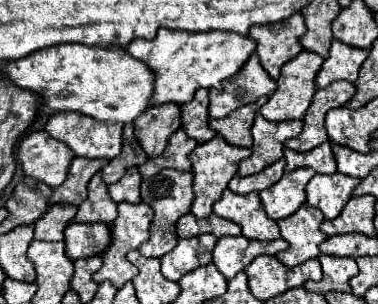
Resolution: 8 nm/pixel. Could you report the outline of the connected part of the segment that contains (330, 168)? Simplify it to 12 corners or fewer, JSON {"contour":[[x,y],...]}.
{"contour":[[329,143],[307,153],[285,149],[287,173],[311,167],[317,173],[337,171]]}

